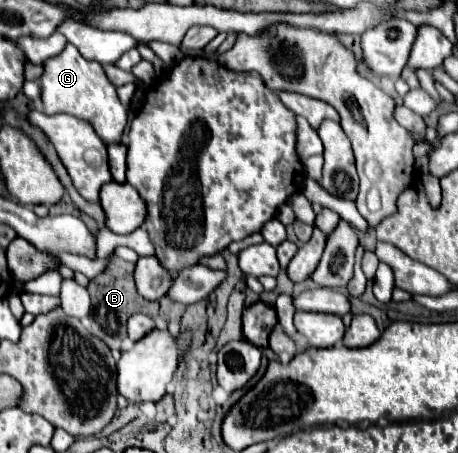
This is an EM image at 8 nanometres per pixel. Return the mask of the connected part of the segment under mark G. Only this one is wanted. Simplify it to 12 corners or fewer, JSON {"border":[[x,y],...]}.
{"border":[[68,43],[44,63],[44,113],[120,143],[126,107],[104,67]]}

